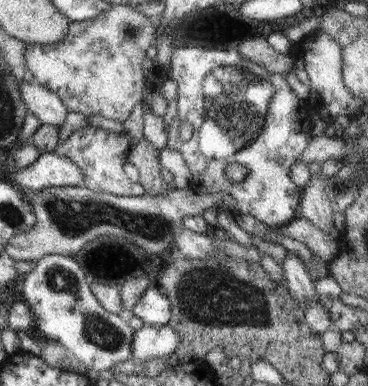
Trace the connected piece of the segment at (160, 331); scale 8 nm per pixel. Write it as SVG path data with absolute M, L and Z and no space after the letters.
M144 325L136 330L132 340L131 359L149 360L149 358L162 358L171 355L180 344L180 333L176 333L172 327L152 327Z

